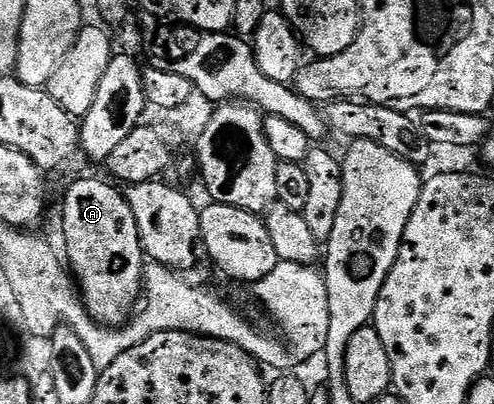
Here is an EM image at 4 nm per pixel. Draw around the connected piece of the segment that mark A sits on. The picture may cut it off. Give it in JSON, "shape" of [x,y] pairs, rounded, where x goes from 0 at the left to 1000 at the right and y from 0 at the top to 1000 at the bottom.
{"shape":[[[160,441],[138,465],[136,483],[128,490],[128,589],[136,597],[132,639],[164,720],[170,757],[209,809],[239,812],[267,785],[275,765],[273,745],[283,745],[285,720],[291,715],[294,626],[269,515],[251,490],[251,473],[239,458],[217,450],[206,450],[200,441]]]}

